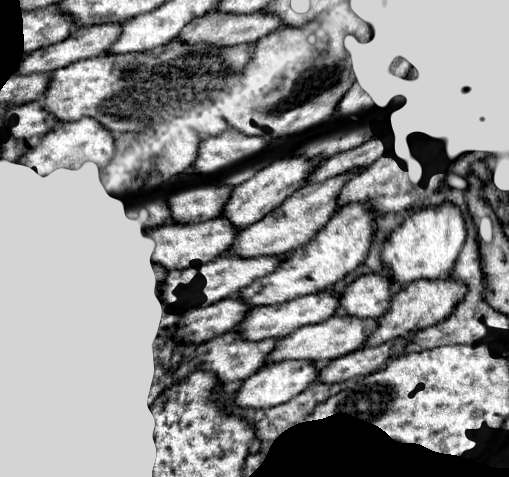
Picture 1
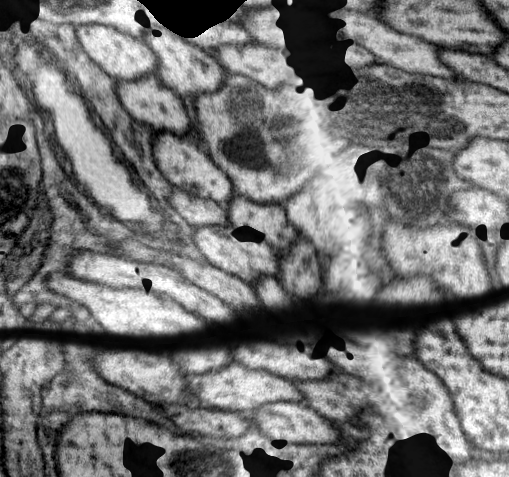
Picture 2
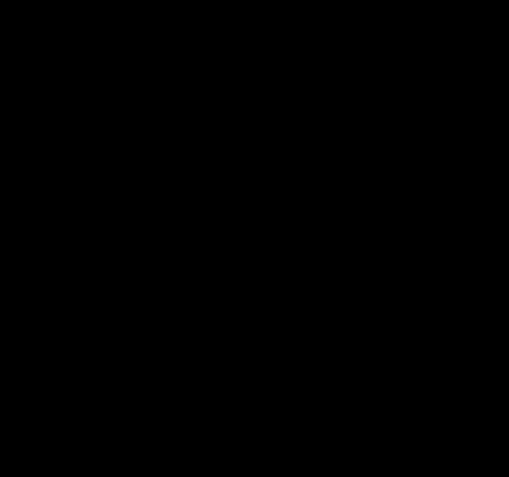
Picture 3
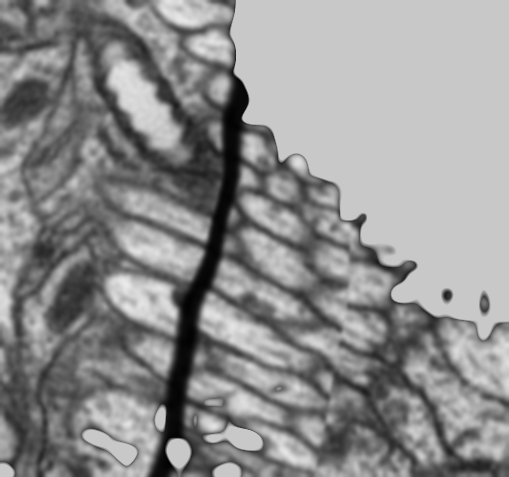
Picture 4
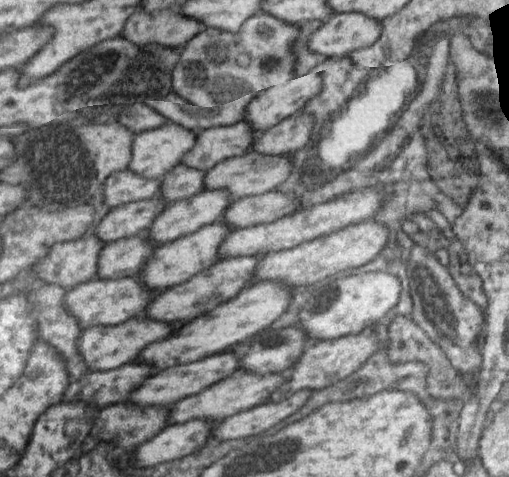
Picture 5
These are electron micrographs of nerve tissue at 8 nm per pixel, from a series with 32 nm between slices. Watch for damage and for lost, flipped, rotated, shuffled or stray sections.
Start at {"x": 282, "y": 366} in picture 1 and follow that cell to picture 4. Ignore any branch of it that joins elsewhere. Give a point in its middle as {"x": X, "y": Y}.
{"x": 282, "y": 446}

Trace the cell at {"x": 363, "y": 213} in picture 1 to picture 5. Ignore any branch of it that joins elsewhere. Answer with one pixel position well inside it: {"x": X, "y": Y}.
{"x": 259, "y": 306}

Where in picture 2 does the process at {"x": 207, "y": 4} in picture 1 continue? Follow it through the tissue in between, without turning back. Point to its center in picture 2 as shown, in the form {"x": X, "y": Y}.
{"x": 411, "y": 55}

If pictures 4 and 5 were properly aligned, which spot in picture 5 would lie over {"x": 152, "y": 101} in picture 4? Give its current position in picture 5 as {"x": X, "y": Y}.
{"x": 369, "y": 99}

